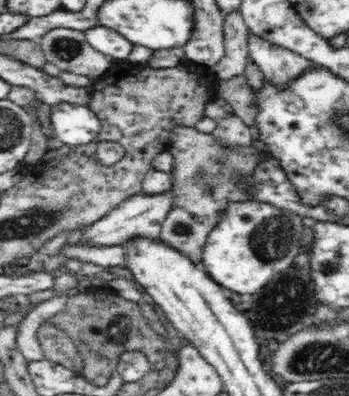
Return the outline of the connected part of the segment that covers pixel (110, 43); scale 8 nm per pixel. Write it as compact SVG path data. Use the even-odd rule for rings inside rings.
M98 25L94 28L85 30L86 41L98 52L102 52L106 57L118 62L125 62L132 53L130 40L120 36L114 29L104 25Z

